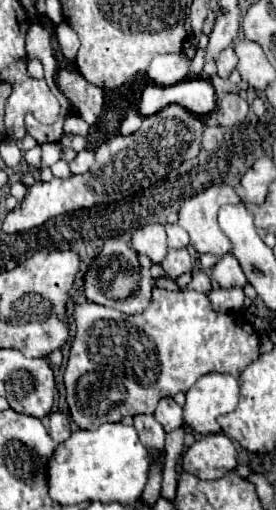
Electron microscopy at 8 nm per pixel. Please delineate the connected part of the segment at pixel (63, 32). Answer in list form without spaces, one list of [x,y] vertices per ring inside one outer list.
[[[61,22],[55,30],[55,36],[57,36],[57,42],[61,46],[61,52],[65,54],[67,60],[75,60],[75,54],[79,50],[79,36],[75,34],[75,30],[71,26],[67,26],[67,22]]]

